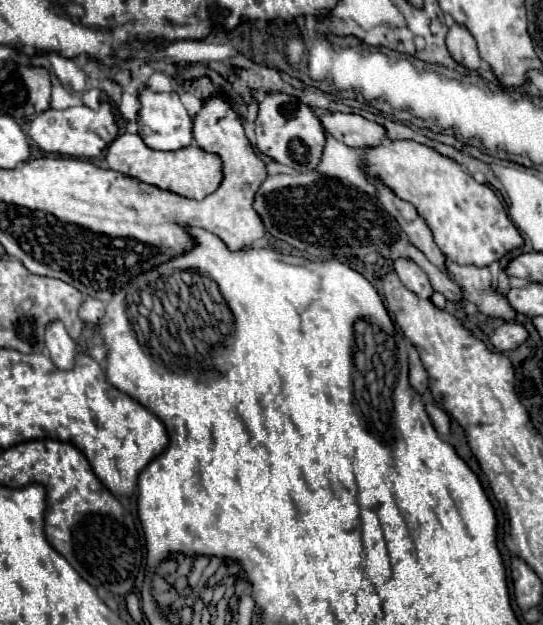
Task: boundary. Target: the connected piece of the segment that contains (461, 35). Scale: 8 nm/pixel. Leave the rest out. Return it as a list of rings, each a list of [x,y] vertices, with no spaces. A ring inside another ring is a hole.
[[[453,24],[447,34],[447,50],[451,52],[453,60],[469,70],[477,70],[481,64],[477,44],[473,36],[459,24]]]

